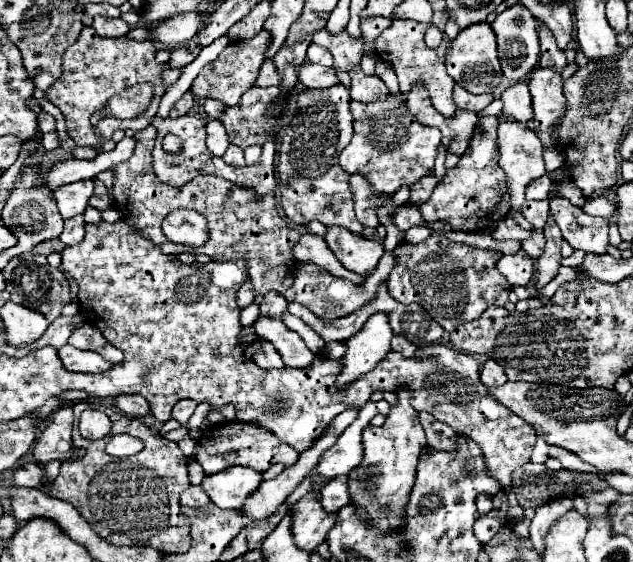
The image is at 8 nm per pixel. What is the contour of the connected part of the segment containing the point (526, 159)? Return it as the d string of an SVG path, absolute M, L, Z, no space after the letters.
M501 115L497 130L498 149L499 149L499 165L505 173L507 179L507 189L511 195L511 207L513 209L521 209L523 201L525 201L525 187L531 179L537 179L541 175L545 175L545 163L543 163L543 145L539 141L539 137L529 131L525 125L517 123L513 117L505 117Z

